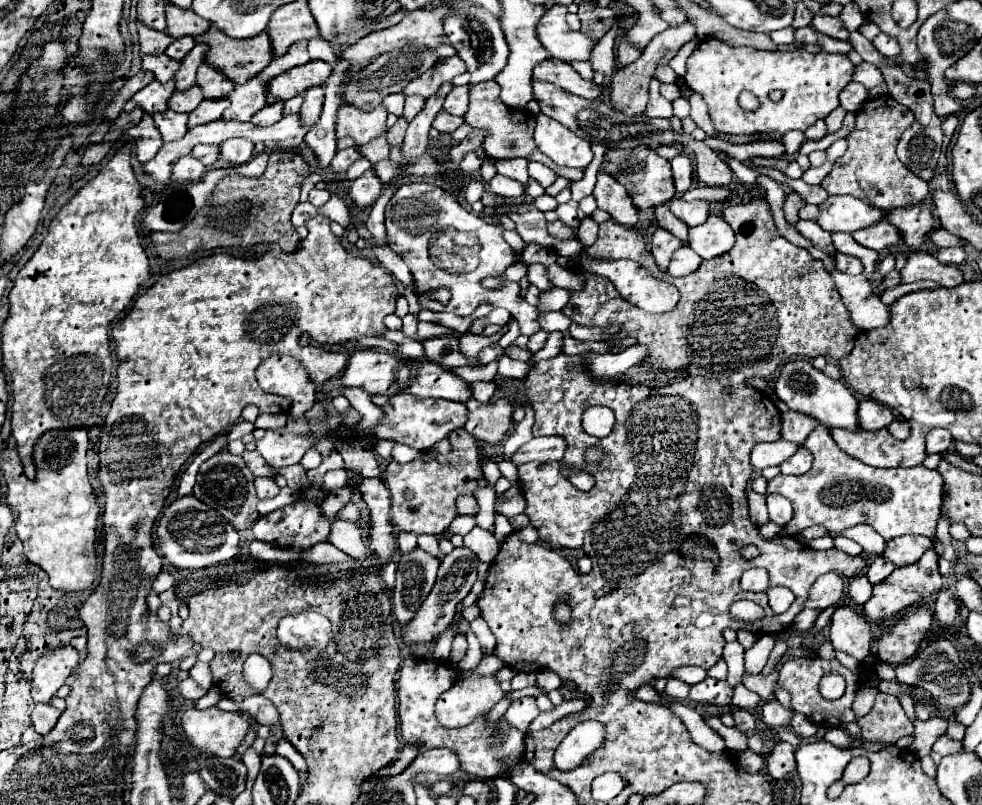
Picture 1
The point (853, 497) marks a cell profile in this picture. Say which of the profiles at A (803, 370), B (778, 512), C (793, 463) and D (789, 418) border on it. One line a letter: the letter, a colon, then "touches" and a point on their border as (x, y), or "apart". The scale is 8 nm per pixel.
A: touches (824, 426)
B: touches (789, 500)
C: touches (805, 471)
D: touches (808, 434)

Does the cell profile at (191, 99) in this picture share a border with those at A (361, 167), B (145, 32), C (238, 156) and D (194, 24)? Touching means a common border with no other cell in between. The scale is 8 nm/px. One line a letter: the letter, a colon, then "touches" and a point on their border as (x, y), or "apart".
A: apart
B: apart
C: apart
D: apart

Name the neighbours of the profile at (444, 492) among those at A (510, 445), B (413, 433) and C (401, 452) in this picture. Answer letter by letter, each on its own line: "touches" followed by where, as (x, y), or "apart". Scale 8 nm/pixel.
A: apart
B: touches (454, 430)
C: touches (409, 461)

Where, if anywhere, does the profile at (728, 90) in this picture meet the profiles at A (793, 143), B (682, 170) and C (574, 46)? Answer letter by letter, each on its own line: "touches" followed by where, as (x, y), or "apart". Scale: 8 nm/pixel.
A: touches (793, 129)
B: apart
C: apart

